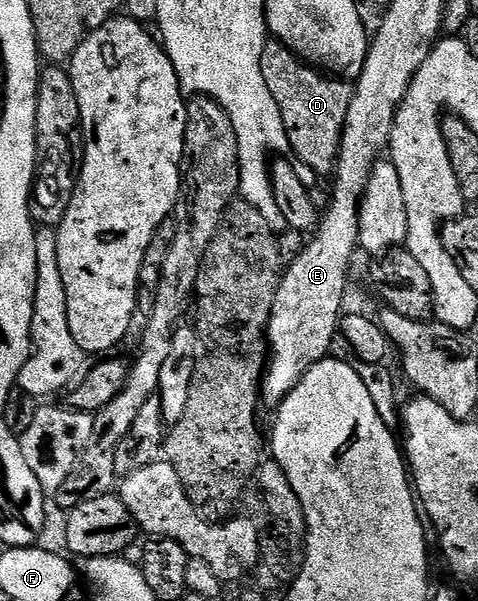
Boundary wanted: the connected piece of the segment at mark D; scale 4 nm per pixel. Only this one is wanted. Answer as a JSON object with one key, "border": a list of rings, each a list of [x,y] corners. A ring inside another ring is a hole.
{"border":[[[267,44],[262,55],[260,71],[264,71],[264,83],[268,83],[268,91],[272,91],[272,99],[276,99],[276,107],[280,107],[280,115],[284,119],[284,131],[288,135],[289,152],[295,153],[314,173],[333,174],[334,163],[338,160],[338,148],[342,142],[342,128],[348,119],[348,107],[352,103],[354,90],[351,82],[331,79],[323,75],[317,68],[297,58],[285,45]]]}

